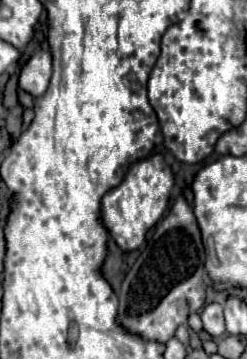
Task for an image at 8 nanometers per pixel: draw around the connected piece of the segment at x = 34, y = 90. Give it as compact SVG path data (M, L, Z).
M47 49L37 51L21 69L19 87L33 97L41 97L51 81L51 53Z

